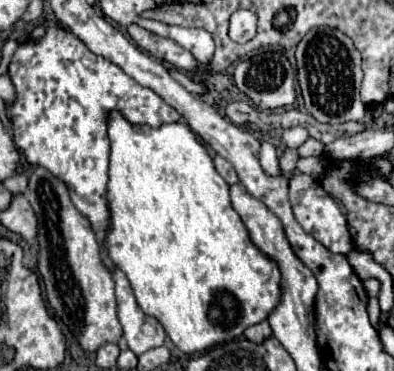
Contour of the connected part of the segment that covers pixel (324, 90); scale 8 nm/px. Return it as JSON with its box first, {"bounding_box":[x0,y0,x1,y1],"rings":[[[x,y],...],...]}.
{"bounding_box":[296,27,366,123],"rings":[[[318,27],[308,31],[296,47],[298,87],[304,97],[306,111],[320,123],[362,121],[366,107],[360,101],[362,57],[352,39],[334,27]]]}

